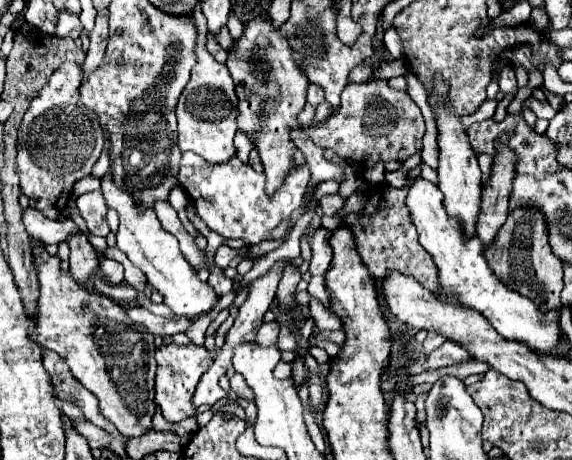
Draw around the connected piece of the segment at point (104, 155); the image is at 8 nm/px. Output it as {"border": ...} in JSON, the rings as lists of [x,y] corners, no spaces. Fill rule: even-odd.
{"border":[[[105,133],[105,144],[104,149],[98,159],[98,161],[95,163],[91,174],[97,175],[97,176],[103,176],[103,174],[109,169],[110,162],[108,157],[108,149],[110,147],[110,140],[108,137],[108,133]]]}

